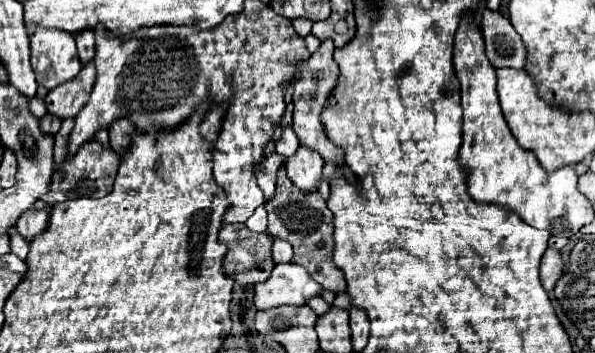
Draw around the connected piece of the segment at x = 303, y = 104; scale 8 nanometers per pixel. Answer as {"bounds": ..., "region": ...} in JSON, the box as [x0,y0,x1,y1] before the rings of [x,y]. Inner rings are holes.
{"bounds":[291,40,355,182],"region":[[[325,40],[325,42],[321,42],[319,50],[317,50],[309,60],[299,62],[299,66],[297,66],[297,68],[299,68],[299,72],[297,72],[297,86],[295,86],[295,92],[293,92],[295,110],[293,110],[293,124],[291,124],[291,126],[293,126],[297,138],[299,138],[299,142],[301,142],[303,146],[317,150],[317,152],[323,156],[323,160],[335,162],[335,166],[343,168],[345,178],[347,178],[349,182],[355,182],[355,176],[353,176],[353,174],[347,170],[347,166],[343,164],[341,148],[335,146],[331,140],[325,138],[325,132],[323,132],[321,120],[319,120],[319,114],[321,114],[321,110],[323,110],[325,104],[327,104],[327,96],[329,96],[329,92],[333,90],[335,82],[339,80],[339,68],[335,66],[333,50],[335,50],[333,42],[331,42],[331,40]]]}

